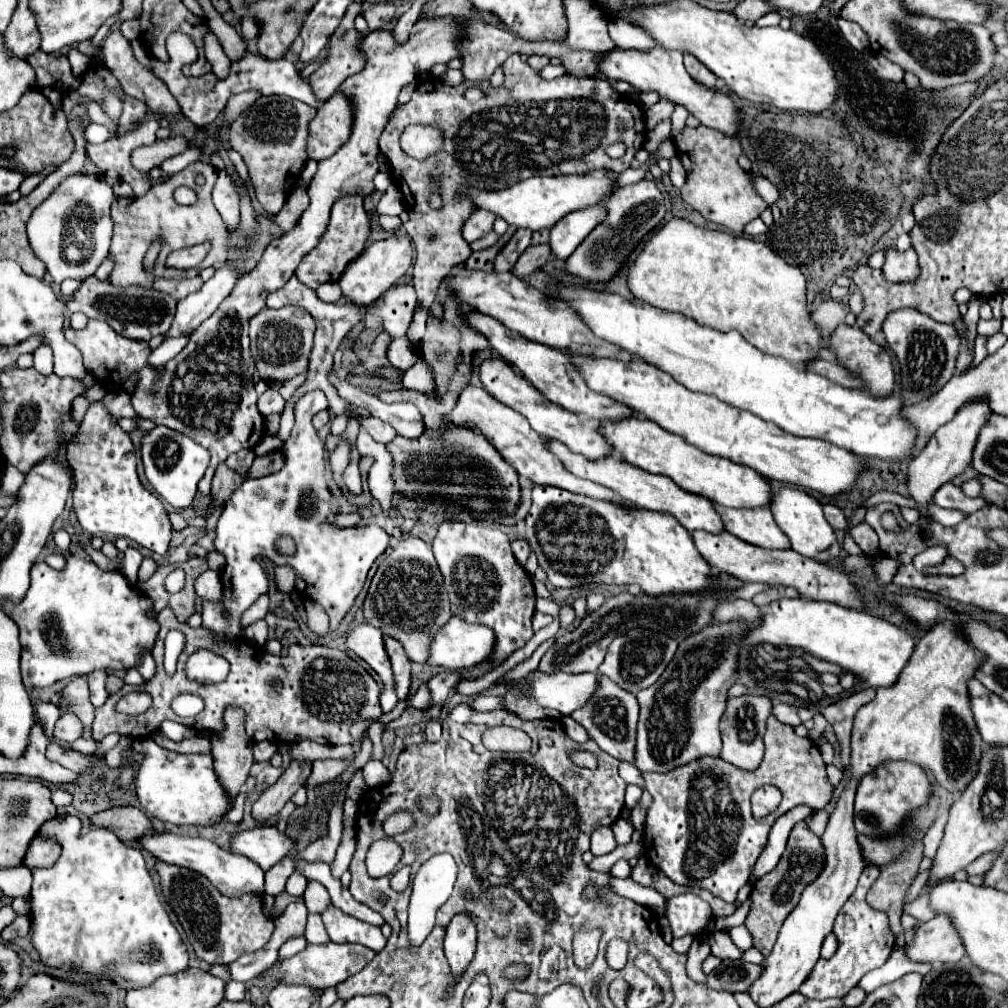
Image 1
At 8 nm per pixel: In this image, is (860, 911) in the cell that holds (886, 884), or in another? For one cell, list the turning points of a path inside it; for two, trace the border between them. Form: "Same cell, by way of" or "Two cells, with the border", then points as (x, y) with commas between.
Two cells, with the border (880, 868), (879, 878), (871, 887), (866, 900), (873, 909), (878, 909), (887, 914), (896, 947)

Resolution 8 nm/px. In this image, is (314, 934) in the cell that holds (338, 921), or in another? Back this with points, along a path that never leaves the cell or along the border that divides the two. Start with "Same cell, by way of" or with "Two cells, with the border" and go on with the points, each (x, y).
Two cells, with the border (320, 914), (325, 929), (329, 934), (330, 942)

